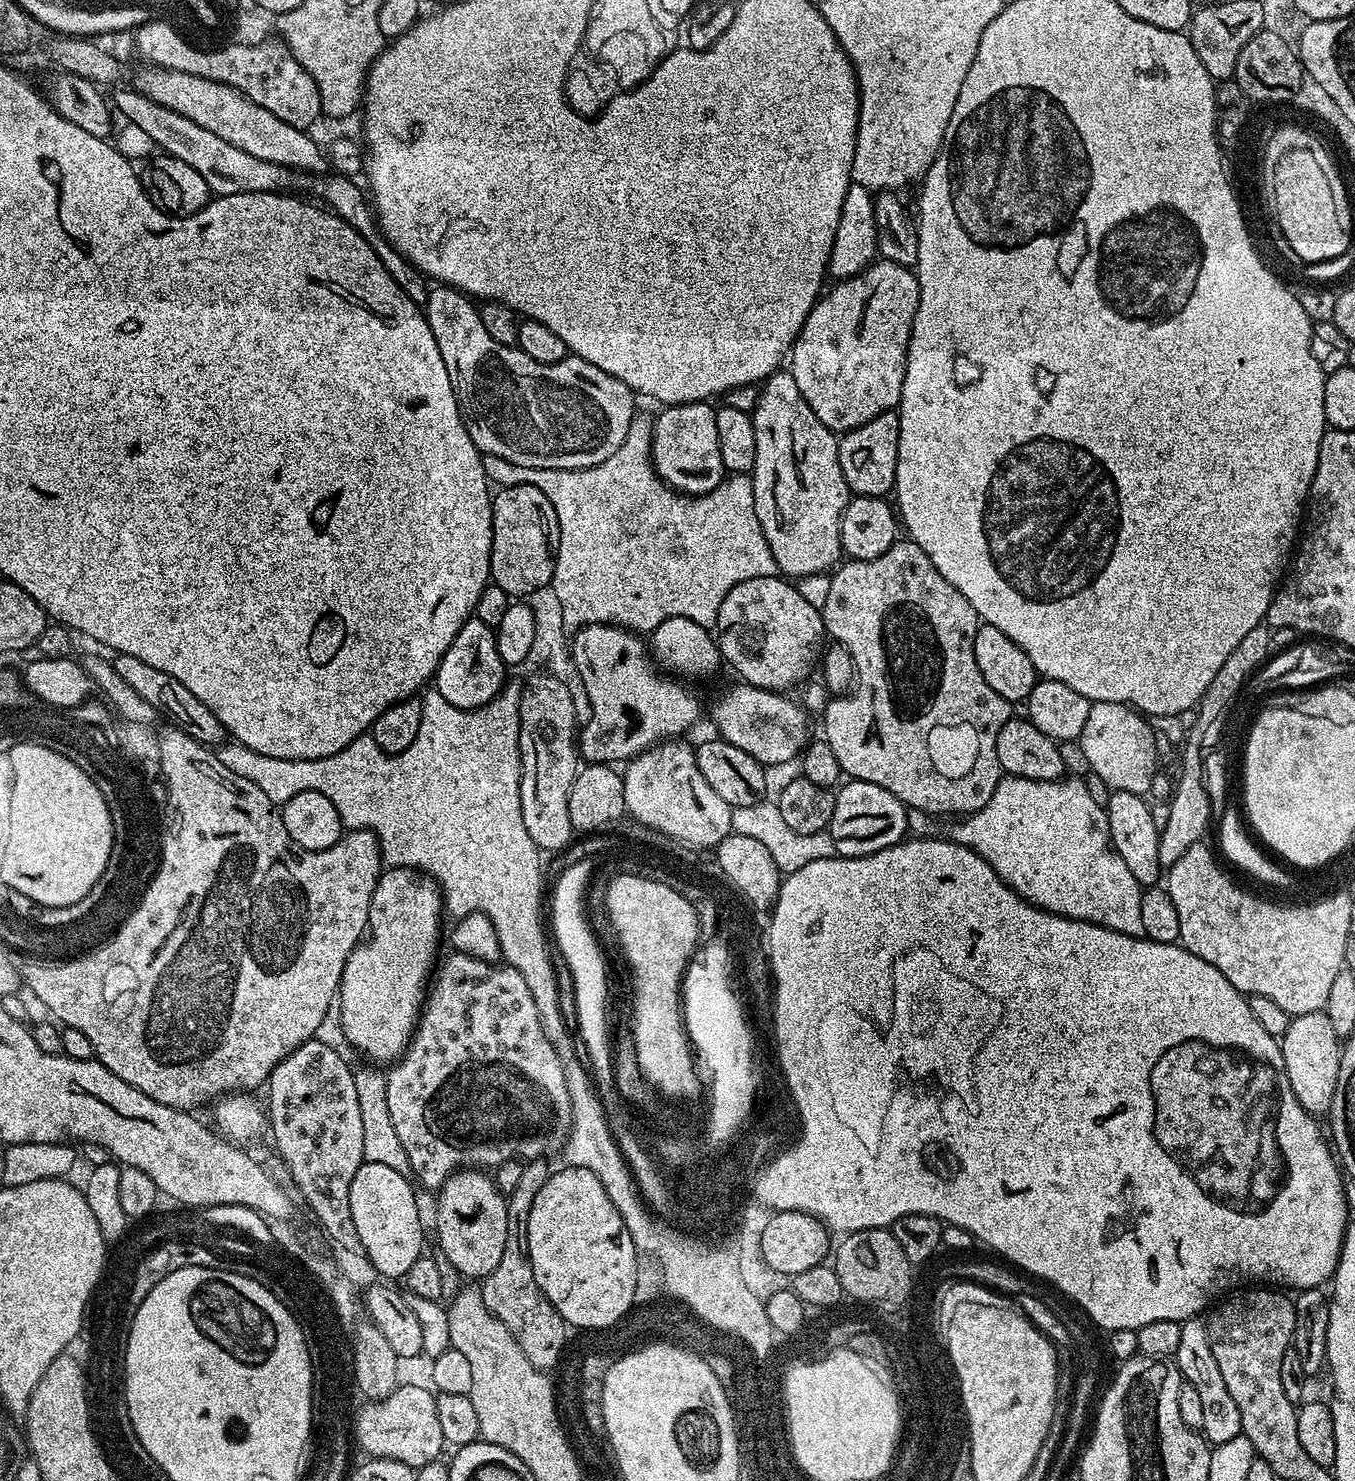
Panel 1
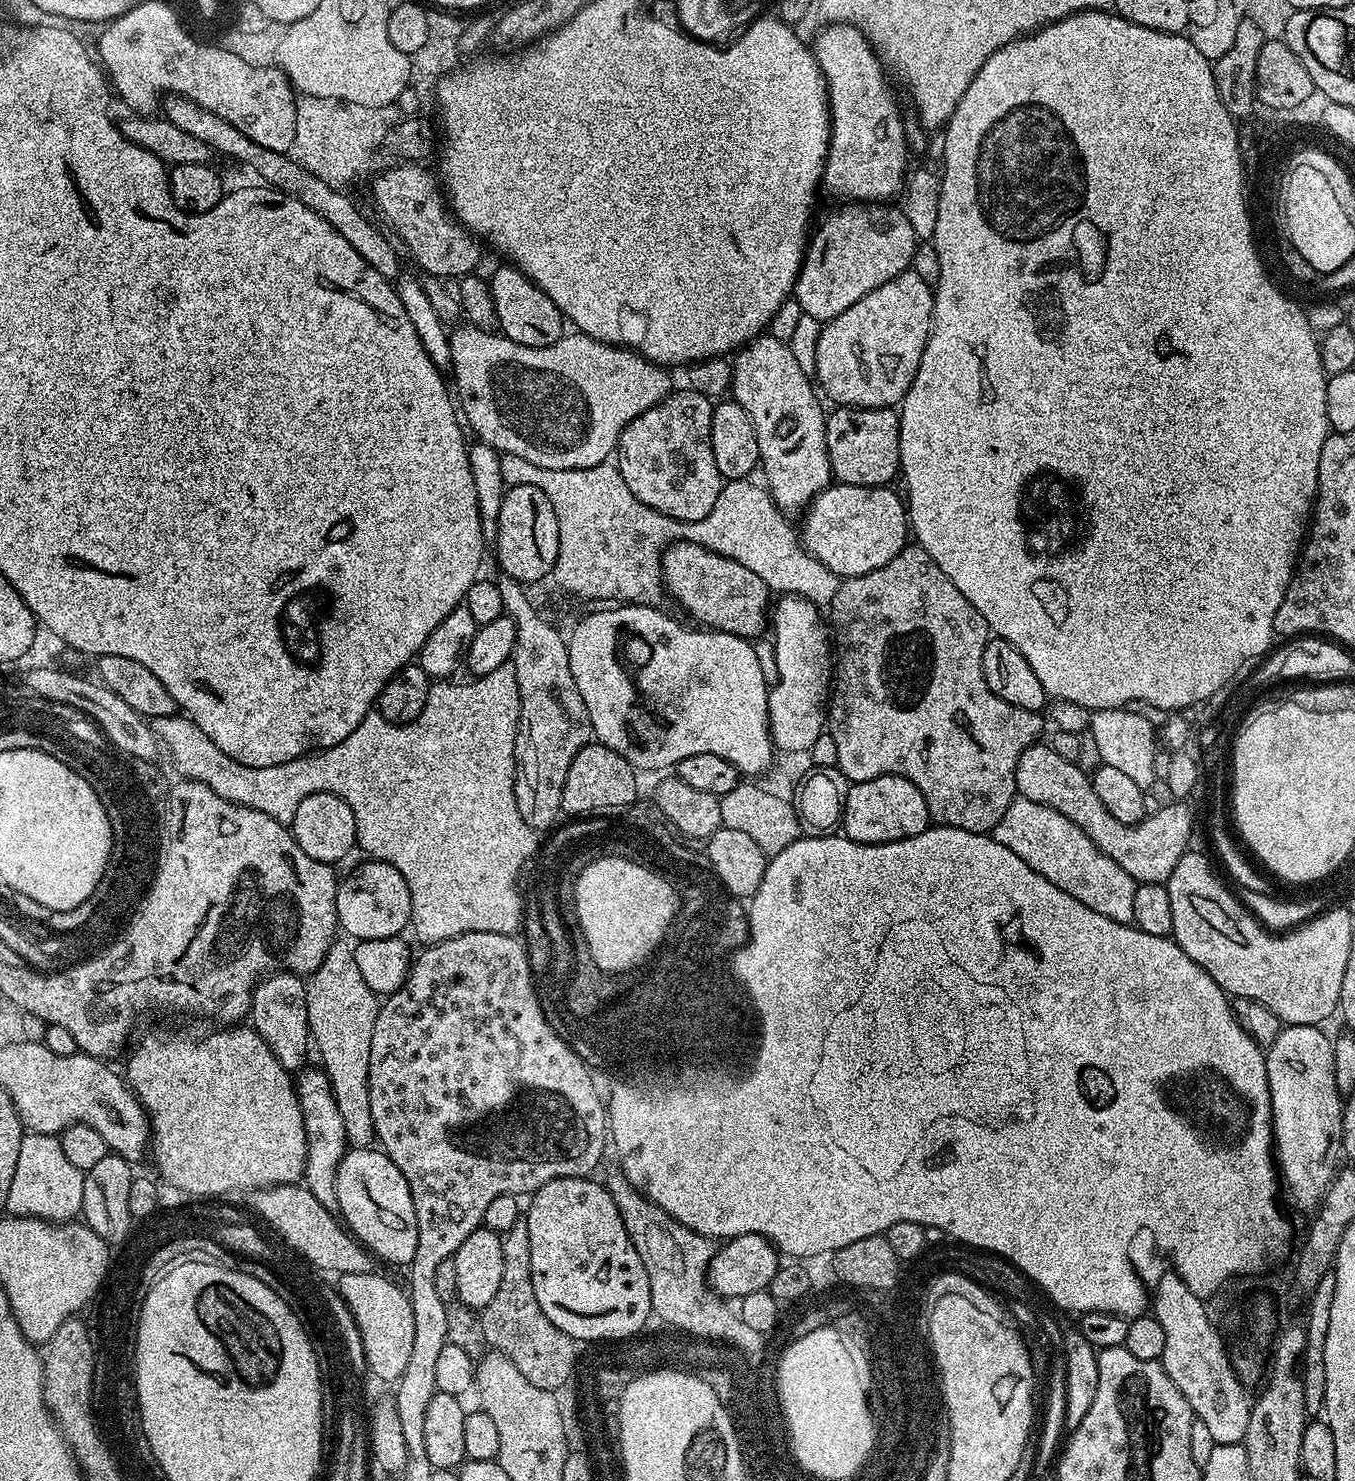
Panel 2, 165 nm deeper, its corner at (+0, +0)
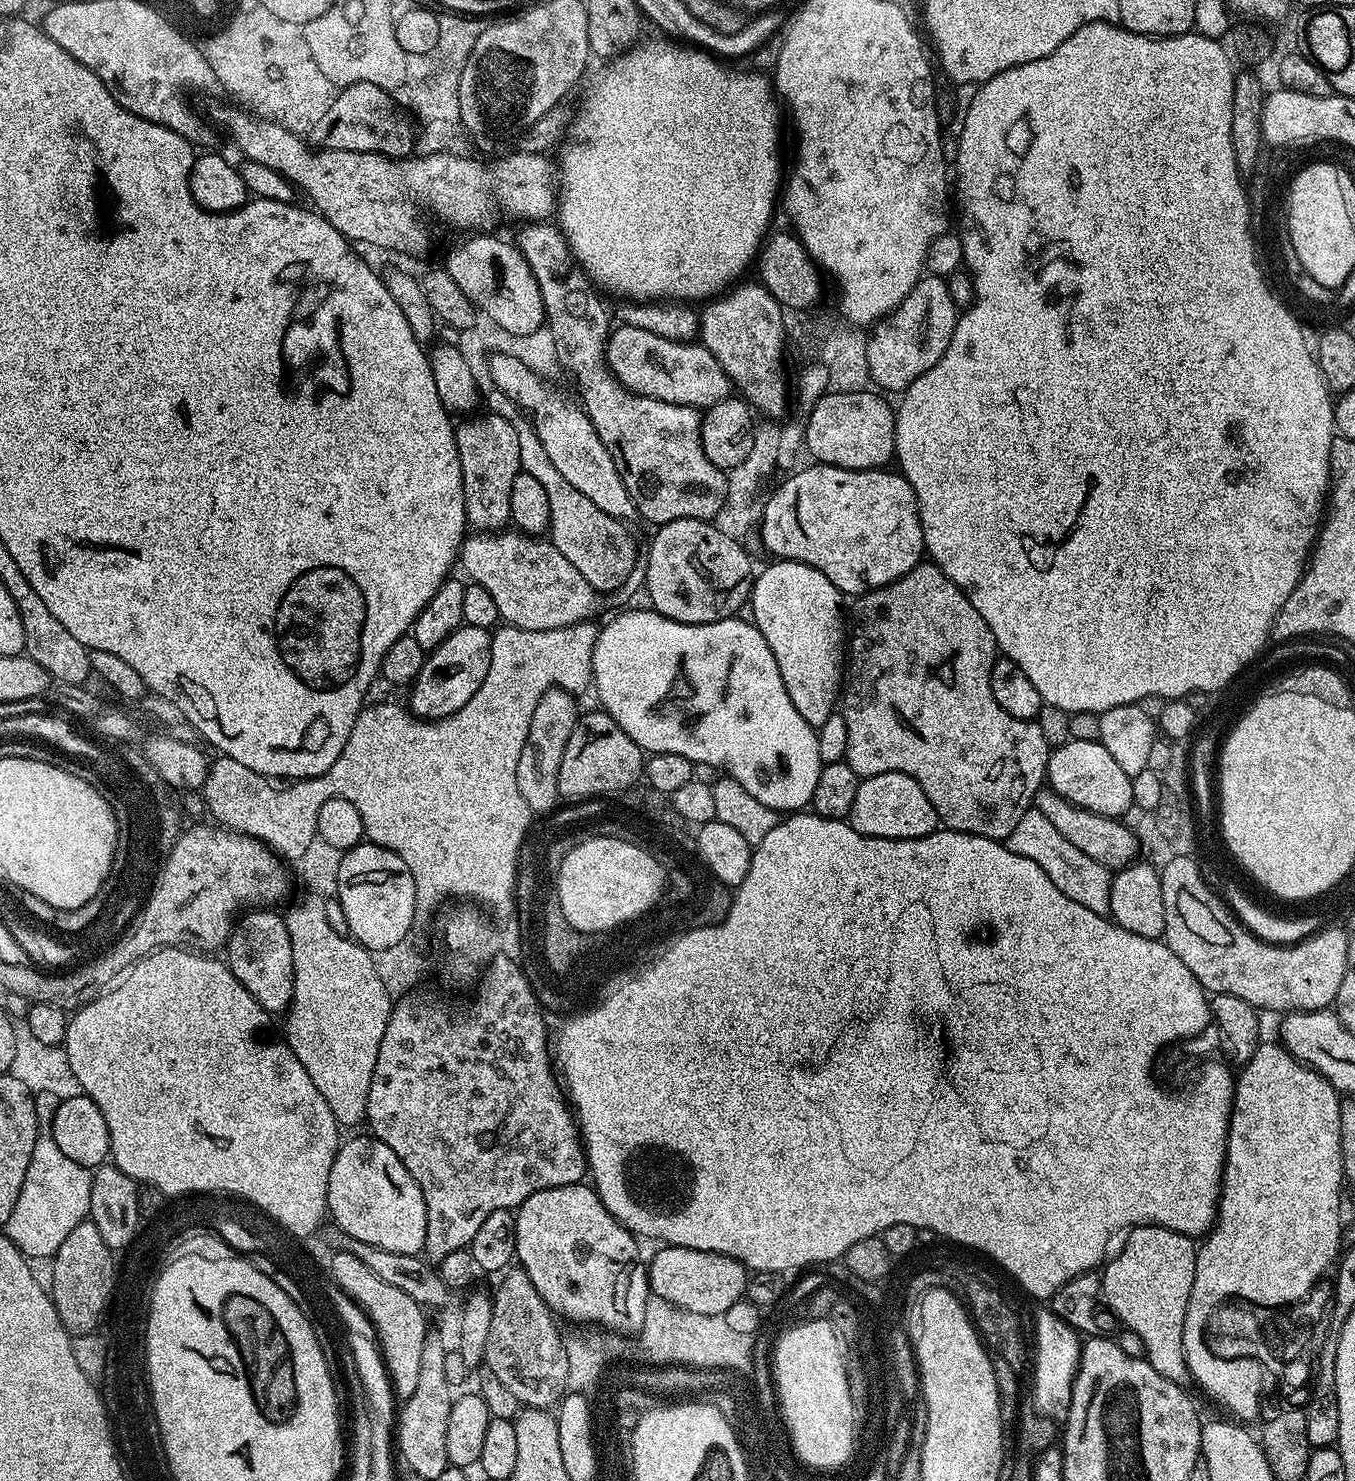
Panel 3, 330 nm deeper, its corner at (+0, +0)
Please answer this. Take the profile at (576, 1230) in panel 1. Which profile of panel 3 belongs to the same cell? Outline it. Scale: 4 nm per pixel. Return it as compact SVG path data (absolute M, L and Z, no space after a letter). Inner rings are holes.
M581 1182L538 1190L538 1194L527 1196L515 1213L516 1260L557 1317L565 1316L576 1324L607 1322L614 1330L641 1330L650 1310L648 1269L645 1261L640 1261L637 1237L612 1217L595 1188Z

